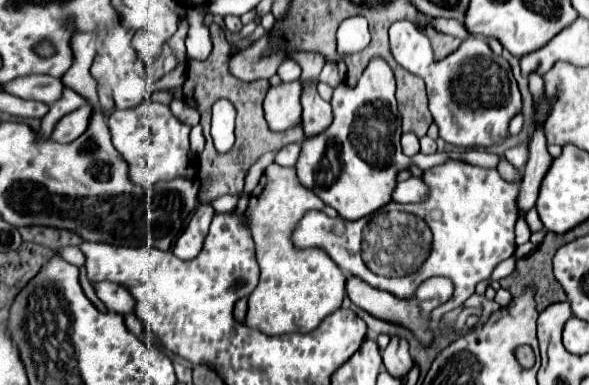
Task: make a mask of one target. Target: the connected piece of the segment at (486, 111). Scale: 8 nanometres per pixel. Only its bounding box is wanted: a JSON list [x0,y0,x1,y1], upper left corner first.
[390,21,522,147]

